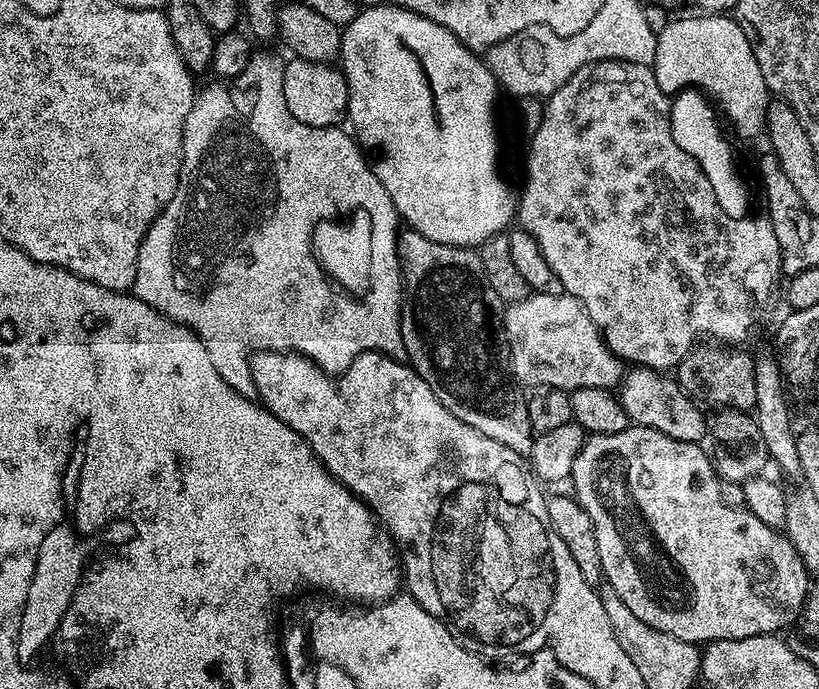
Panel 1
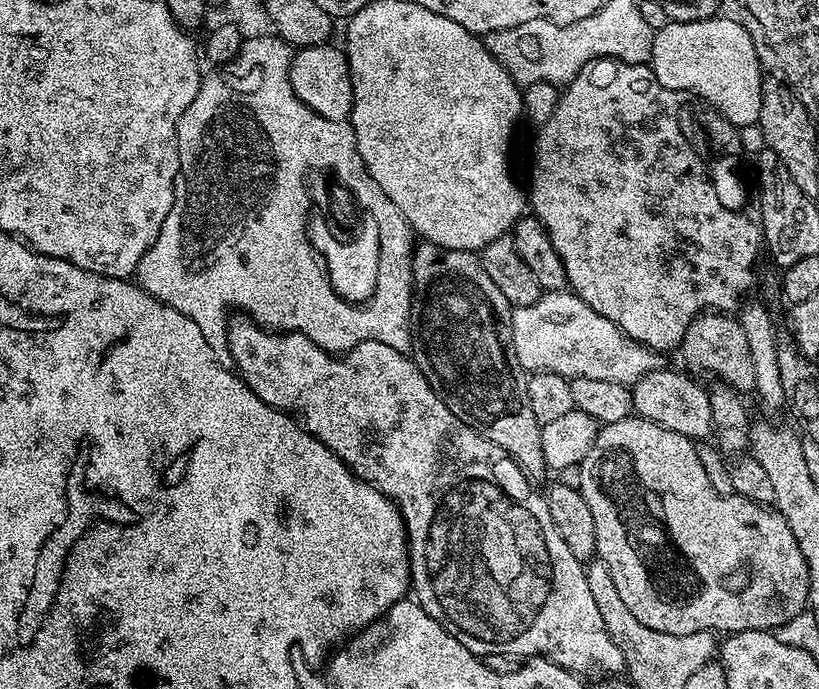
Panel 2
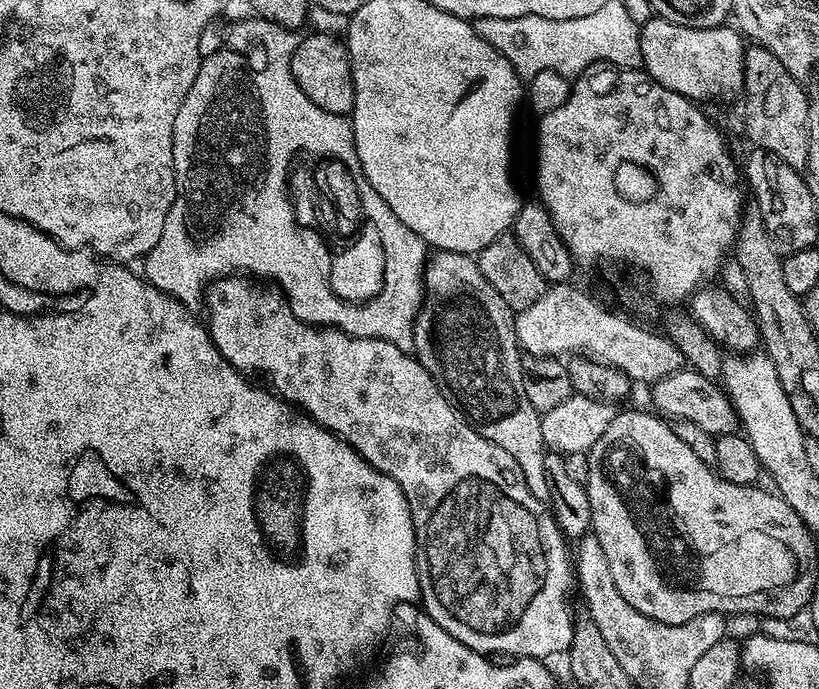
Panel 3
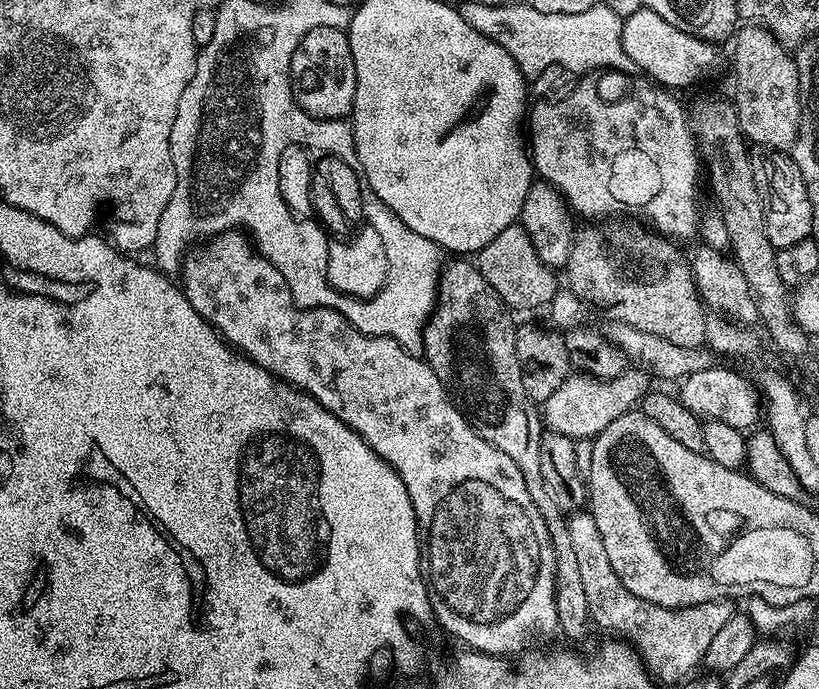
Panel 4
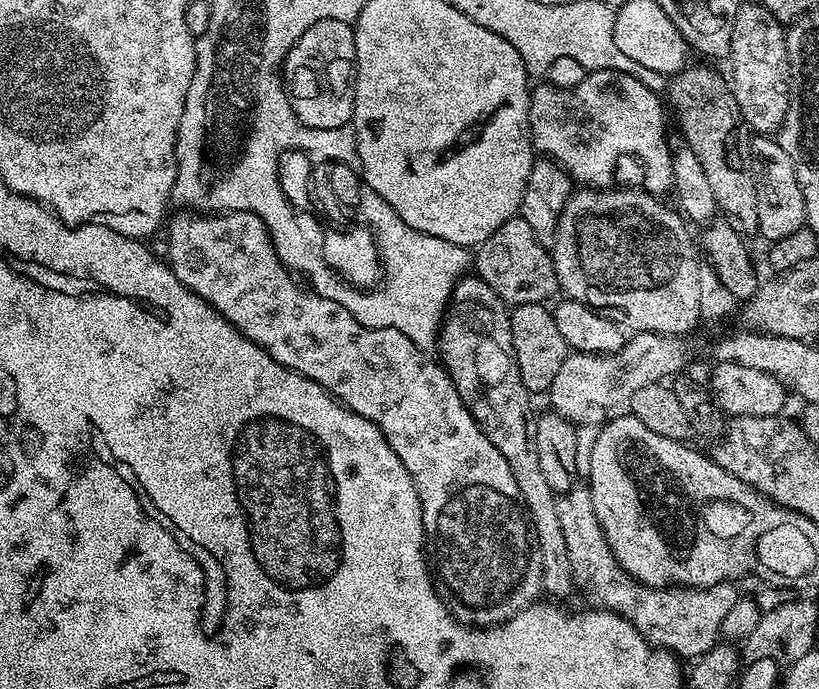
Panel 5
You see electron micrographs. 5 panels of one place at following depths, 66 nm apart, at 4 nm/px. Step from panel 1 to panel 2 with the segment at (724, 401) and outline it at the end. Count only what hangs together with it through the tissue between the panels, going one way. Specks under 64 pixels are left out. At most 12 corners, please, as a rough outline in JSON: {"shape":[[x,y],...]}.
{"shape":[[735,315],[695,316],[678,355],[693,377],[755,389],[750,342]]}

